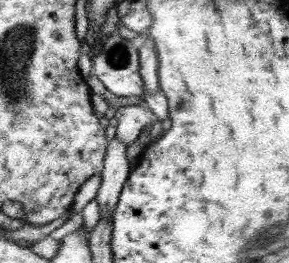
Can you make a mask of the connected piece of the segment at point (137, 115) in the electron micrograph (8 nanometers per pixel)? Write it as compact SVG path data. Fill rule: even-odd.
M145 101L142 104L121 106L114 116L118 121L116 126L117 140L123 141L127 146L131 146L137 140L143 127L152 125L159 120Z

